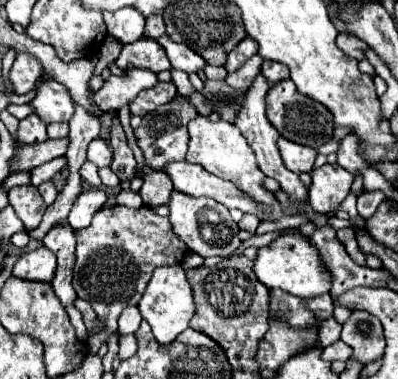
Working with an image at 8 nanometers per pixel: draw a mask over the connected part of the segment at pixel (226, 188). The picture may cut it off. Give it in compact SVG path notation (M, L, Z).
M178 161L178 163L166 165L166 173L172 179L176 191L182 191L192 197L216 199L218 203L226 205L228 209L240 209L242 213L256 215L260 221L264 221L264 217L270 215L270 211L266 211L266 207L262 207L260 203L254 203L254 199L250 199L234 183L204 171L202 165Z

